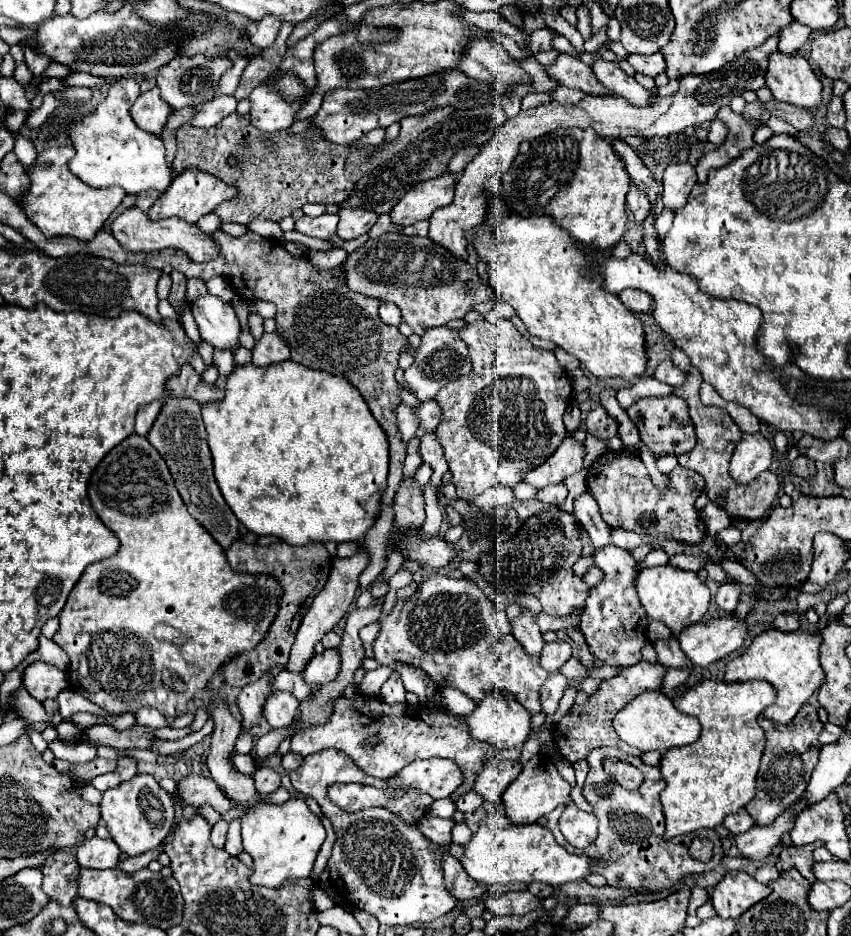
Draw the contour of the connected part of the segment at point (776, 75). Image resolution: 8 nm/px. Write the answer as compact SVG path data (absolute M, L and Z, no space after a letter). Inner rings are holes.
M772 54L768 64L768 80L774 98L800 108L818 108L822 102L822 84L812 66L804 58Z

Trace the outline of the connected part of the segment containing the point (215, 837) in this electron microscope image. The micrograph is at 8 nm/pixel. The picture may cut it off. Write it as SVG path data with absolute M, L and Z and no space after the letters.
M220 820L214 828L212 828L212 844L216 848L224 848L226 844L226 832L228 832L228 824L224 820Z

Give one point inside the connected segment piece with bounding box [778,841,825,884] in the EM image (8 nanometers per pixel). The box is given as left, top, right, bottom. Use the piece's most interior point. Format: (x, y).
(802, 858)

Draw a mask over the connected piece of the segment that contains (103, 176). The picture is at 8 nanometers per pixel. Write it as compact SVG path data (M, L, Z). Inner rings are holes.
M124 76L108 86L106 98L84 120L66 124L66 136L72 140L76 150L76 156L68 162L68 168L88 186L120 186L126 194L138 194L150 188L164 192L170 186L172 170L166 166L160 136L140 130L130 116L130 108L138 94L138 80L134 76Z

